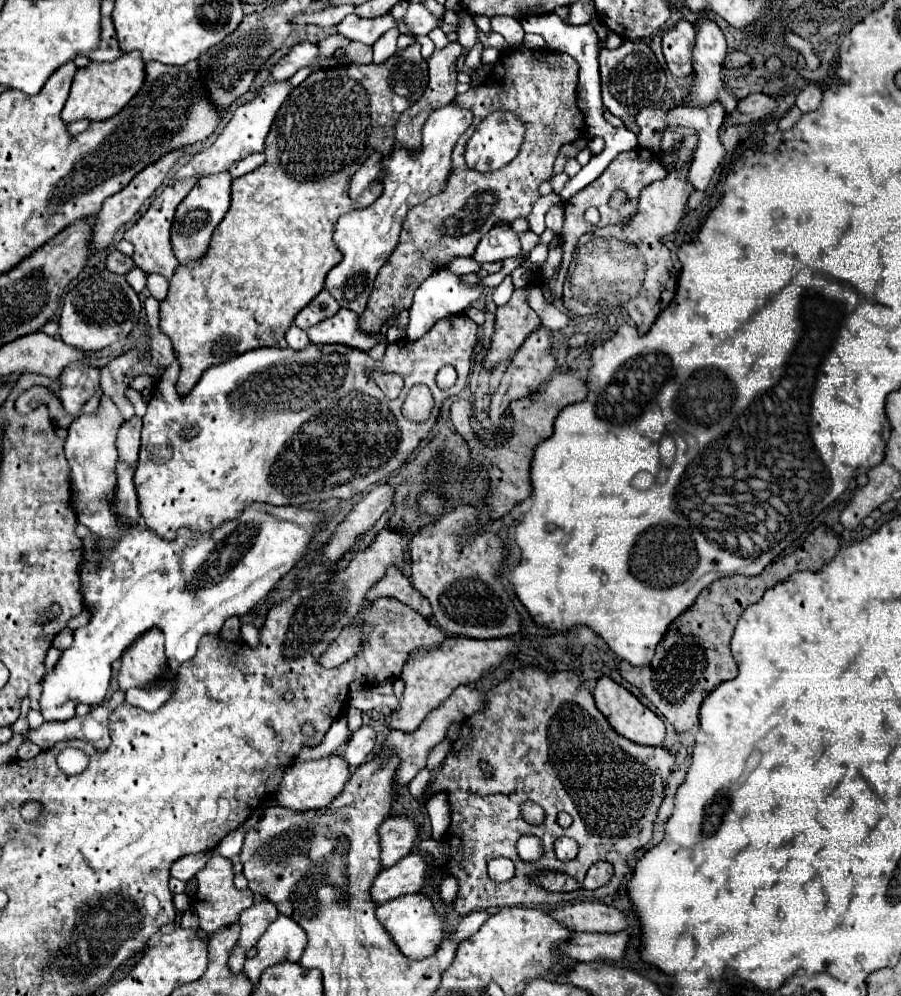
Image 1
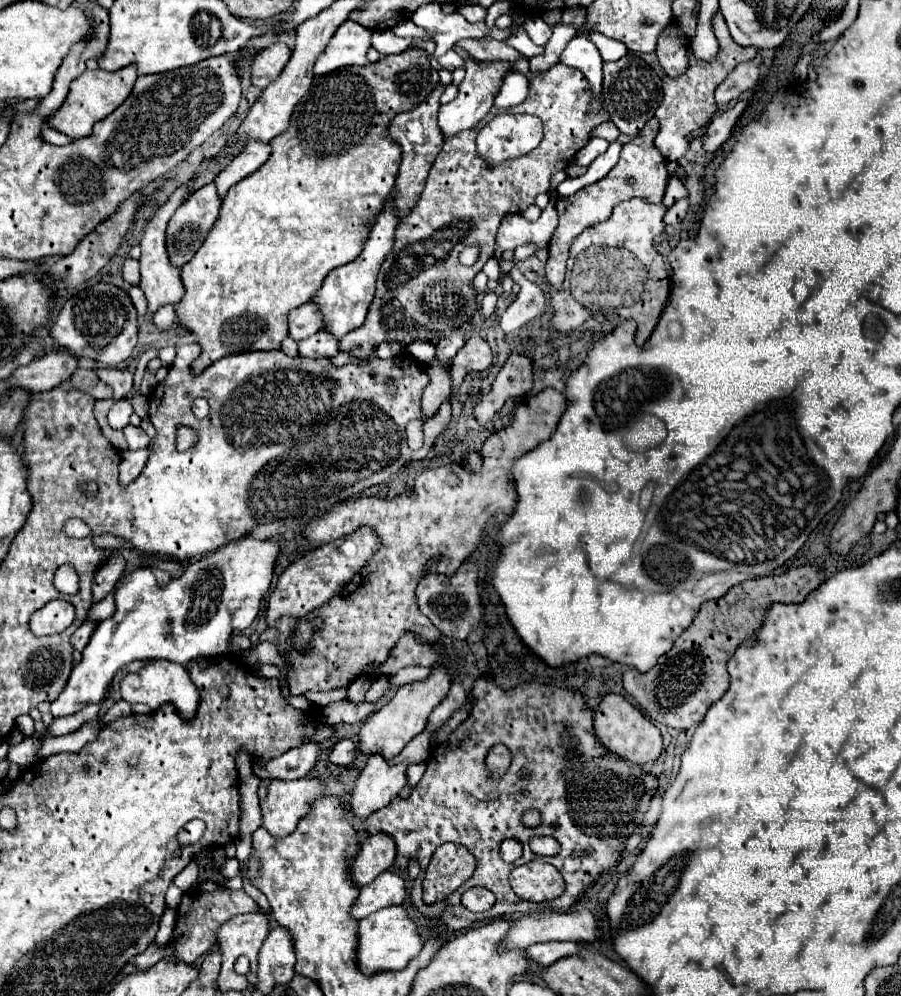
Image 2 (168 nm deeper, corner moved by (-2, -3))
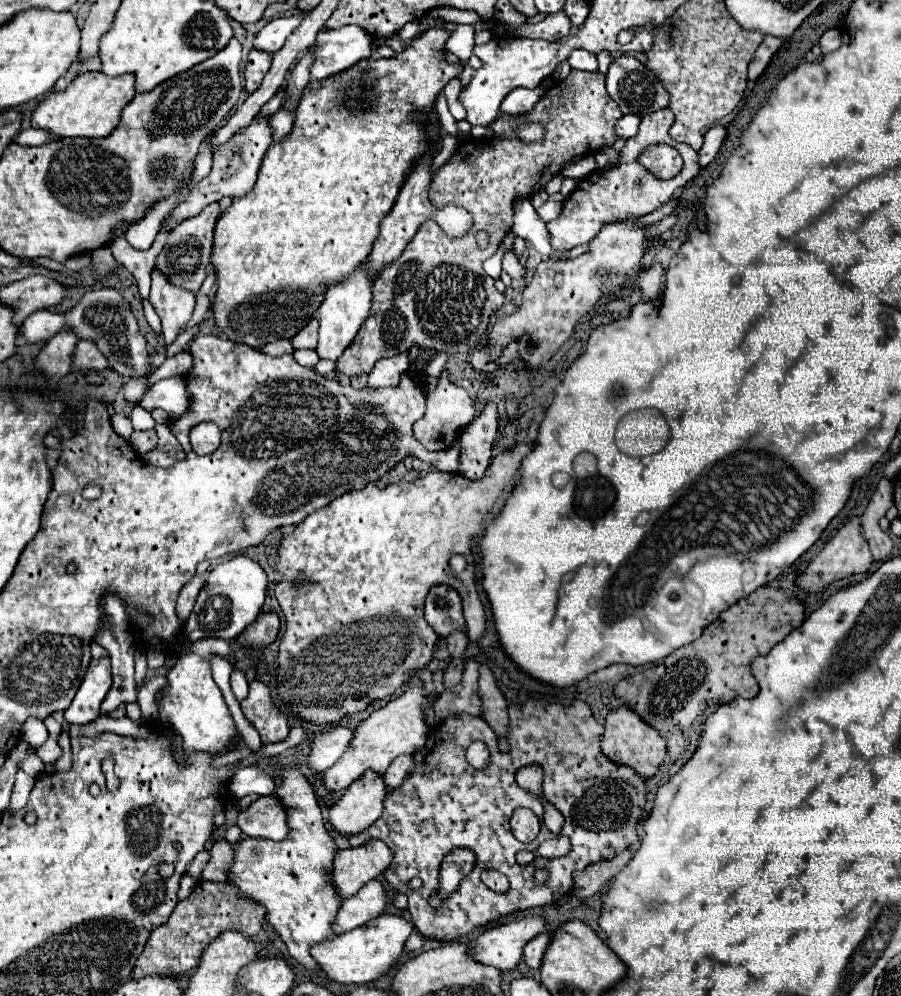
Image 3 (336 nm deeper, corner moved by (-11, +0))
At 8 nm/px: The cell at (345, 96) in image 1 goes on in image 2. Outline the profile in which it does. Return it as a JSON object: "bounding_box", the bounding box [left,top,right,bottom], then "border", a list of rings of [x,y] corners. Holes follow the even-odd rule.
{"bounding_box":[175,48,439,374],"border":[[[407,48],[401,54],[385,56],[385,58],[377,60],[375,64],[367,64],[367,66],[361,66],[361,68],[359,66],[349,66],[349,68],[329,72],[325,76],[315,76],[309,92],[305,94],[305,100],[301,100],[301,104],[297,104],[297,108],[293,110],[293,120],[291,120],[289,128],[281,136],[275,136],[271,140],[273,152],[271,152],[269,160],[261,168],[257,168],[251,176],[243,178],[241,182],[237,182],[235,186],[229,188],[227,196],[223,198],[221,216],[217,220],[217,226],[211,228],[209,236],[205,238],[205,244],[197,250],[193,260],[189,260],[181,268],[185,296],[175,304],[177,322],[181,326],[185,326],[195,336],[197,344],[201,346],[199,358],[195,358],[193,364],[191,364],[193,374],[201,374],[207,366],[211,366],[219,358],[225,358],[225,356],[231,356],[231,354],[249,352],[249,350],[279,350],[283,338],[287,336],[287,314],[289,314],[289,310],[299,308],[301,304],[313,300],[315,292],[321,288],[325,276],[333,268],[343,266],[343,264],[347,264],[347,262],[351,262],[359,256],[361,244],[363,244],[365,234],[367,234],[367,224],[383,208],[385,198],[391,194],[391,190],[395,186],[395,178],[397,178],[397,170],[399,170],[401,148],[389,136],[387,128],[389,128],[391,120],[395,118],[395,114],[401,114],[401,112],[407,112],[407,110],[413,110],[415,106],[419,106],[433,92],[433,88],[437,84],[439,84],[439,74],[431,66],[427,52],[425,50],[415,50],[415,48]]]}

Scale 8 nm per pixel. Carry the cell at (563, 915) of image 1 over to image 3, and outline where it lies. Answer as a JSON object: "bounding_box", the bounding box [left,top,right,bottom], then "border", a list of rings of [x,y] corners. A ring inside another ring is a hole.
{"bounding_box":[468,915,546,971],"border":[[[540,915],[514,917],[490,931],[480,933],[468,943],[468,953],[482,965],[492,965],[500,971],[514,969],[522,959],[524,945],[546,929]]]}

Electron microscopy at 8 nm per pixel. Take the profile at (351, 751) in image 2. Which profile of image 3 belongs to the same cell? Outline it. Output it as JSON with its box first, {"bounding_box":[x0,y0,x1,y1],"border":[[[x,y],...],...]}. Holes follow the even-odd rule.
{"bounding_box":[308,727,354,775],"border":[[[332,727],[310,737],[310,753],[308,753],[308,769],[314,775],[322,775],[328,767],[332,767],[340,755],[346,751],[354,731],[350,727]]]}

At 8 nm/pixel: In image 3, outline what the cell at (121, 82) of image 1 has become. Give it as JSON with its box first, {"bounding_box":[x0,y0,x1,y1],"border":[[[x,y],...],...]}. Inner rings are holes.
{"bounding_box":[32,71,134,137],"border":[[[100,71],[82,73],[64,91],[48,93],[32,113],[32,127],[50,131],[54,137],[106,137],[118,123],[122,109],[134,99],[134,75],[110,77]]]}

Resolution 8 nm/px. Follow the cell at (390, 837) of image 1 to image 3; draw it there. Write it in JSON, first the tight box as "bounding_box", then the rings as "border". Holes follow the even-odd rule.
{"bounding_box":[330,841,392,899],"border":[[[370,841],[356,849],[338,851],[330,869],[334,887],[338,887],[338,895],[342,899],[352,897],[362,885],[378,879],[390,861],[392,853],[386,849],[384,841]]]}

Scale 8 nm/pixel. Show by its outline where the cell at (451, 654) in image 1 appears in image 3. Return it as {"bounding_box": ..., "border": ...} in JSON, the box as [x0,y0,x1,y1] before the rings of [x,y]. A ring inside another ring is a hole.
{"bounding_box":[322,687,428,793],"border":[[[410,687],[404,695],[388,701],[384,707],[370,713],[368,719],[364,719],[354,729],[354,739],[350,741],[346,753],[322,775],[322,783],[330,793],[344,791],[348,785],[358,781],[366,771],[384,773],[386,767],[404,753],[414,753],[418,747],[426,743],[428,727],[424,723],[424,705],[426,697],[422,687]]]}

